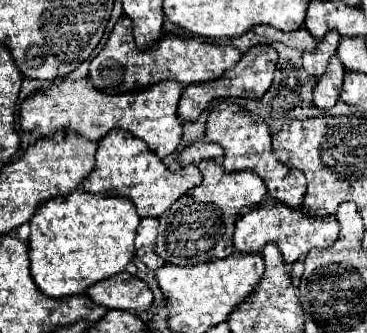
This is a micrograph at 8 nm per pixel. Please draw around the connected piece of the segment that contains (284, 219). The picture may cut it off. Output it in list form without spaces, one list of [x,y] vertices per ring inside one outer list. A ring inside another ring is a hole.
[[[266,197],[262,203],[254,207],[244,207],[238,213],[236,219],[236,231],[234,231],[234,247],[240,253],[250,253],[250,251],[260,251],[266,243],[276,243],[284,255],[286,263],[294,263],[298,259],[304,259],[306,253],[314,247],[324,249],[332,245],[338,237],[340,225],[336,217],[306,217],[302,209],[294,209],[288,205],[278,203],[272,197]]]

